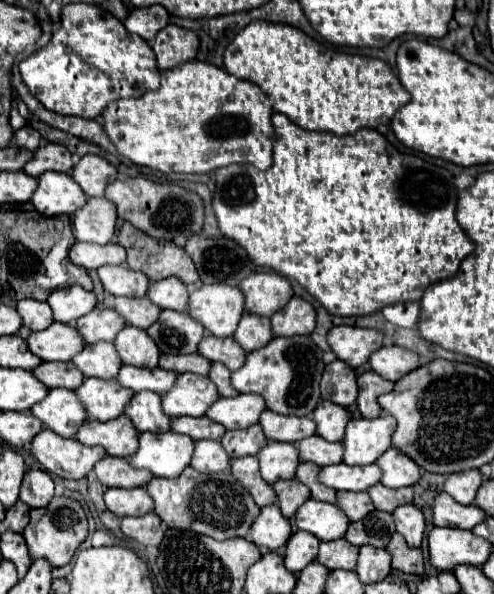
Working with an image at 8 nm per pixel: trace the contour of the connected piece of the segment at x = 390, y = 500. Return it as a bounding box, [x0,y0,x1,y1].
[367,484,413,512]

